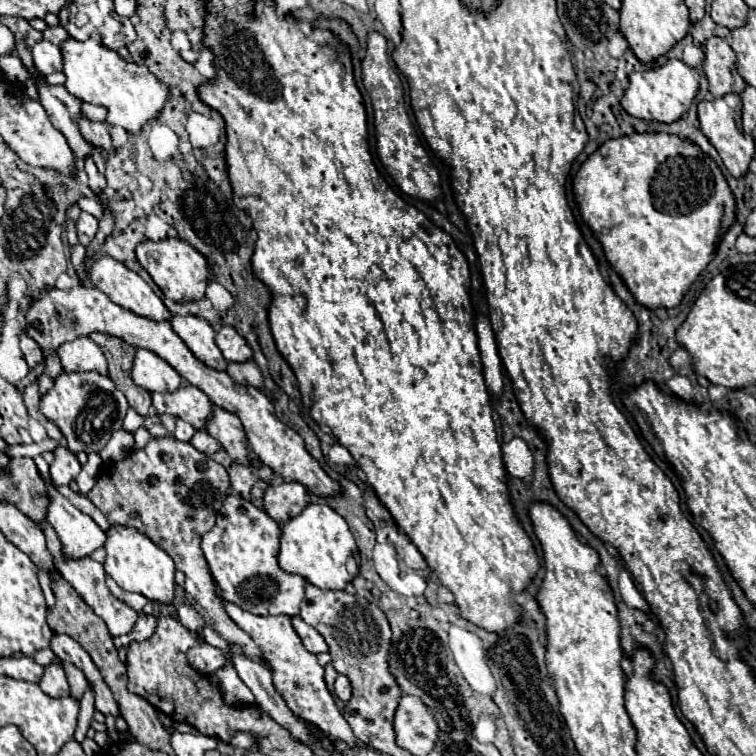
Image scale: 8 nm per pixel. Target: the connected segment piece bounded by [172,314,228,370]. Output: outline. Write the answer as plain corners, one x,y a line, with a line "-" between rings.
174,316
172,330
182,338
186,348
206,366
214,370
226,370
228,362
224,360
220,348
214,342
214,328
198,316

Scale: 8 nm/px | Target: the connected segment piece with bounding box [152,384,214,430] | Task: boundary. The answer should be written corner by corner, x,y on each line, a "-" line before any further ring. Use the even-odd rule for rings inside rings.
184,384
178,392
172,394
154,392
152,406
158,410
158,414
178,416
188,424
192,424
196,430
206,428
214,412
210,398
192,384

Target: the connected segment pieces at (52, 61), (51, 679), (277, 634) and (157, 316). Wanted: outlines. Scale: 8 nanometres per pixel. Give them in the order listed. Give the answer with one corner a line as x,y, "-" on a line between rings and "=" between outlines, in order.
40,40
32,46
32,56
34,56
34,66
40,74
48,76
52,72
62,72
62,50
60,46
=
58,664
46,666
46,672
40,680
40,688
50,698
64,698
66,694
70,694
68,680
66,680
66,674
64,674
62,666
58,666
=
214,582
216,586
216,596
220,598
224,610
228,612
228,616
246,632
250,634
250,638
256,642
256,646
260,648
260,652
264,654
264,658
268,660
268,666
272,668
272,678
274,678
274,686
276,690
282,694
282,698
286,700
288,708
302,716
304,720
316,724
320,730
328,732
334,740
344,742
348,748
356,748
358,746
358,738
352,734
348,722
342,718
340,710
336,708
326,682
324,682
324,668
318,664
316,656
310,654
304,646
302,640
298,638
298,634
292,628
292,618
286,614
280,616
256,616
250,614
246,610
242,610
240,606
234,606
232,602
226,602
222,598
222,590
220,586
=
102,258
98,262
92,264
92,272
90,272
90,280
92,284
102,290
114,304
138,314
138,316
144,316
144,318
150,318
150,320
156,320
156,322
170,322
172,314
170,310
164,306
164,302
160,300
160,296
138,276
134,274
132,270
128,270
126,266
122,266
120,262
116,262
114,258

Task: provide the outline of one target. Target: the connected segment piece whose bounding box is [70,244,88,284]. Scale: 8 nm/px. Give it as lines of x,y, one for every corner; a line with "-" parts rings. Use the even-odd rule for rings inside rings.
82,244
72,246
72,248
70,248
70,260
72,260
76,272
84,278
84,284
88,284
88,282
86,282
86,272
84,272
84,252
86,252
86,250
84,250

